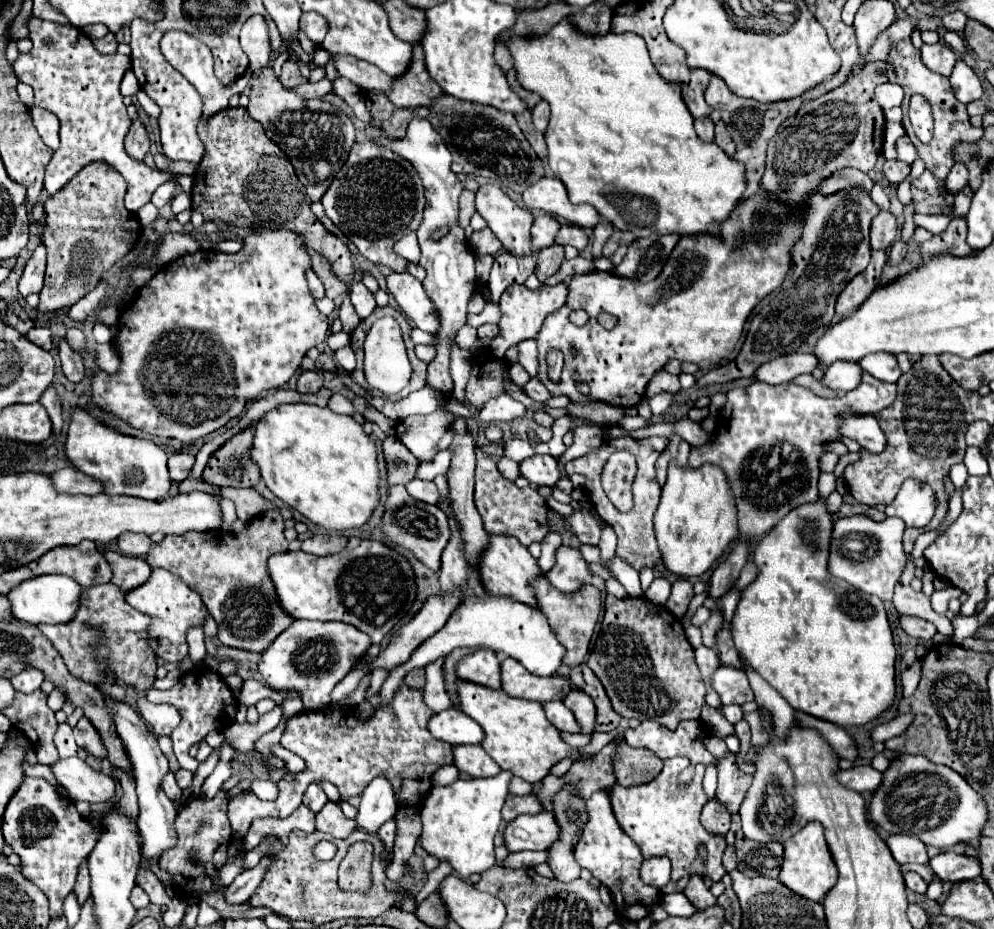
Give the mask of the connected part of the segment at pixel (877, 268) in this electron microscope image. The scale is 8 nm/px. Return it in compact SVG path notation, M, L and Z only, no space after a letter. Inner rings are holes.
M881 250L871 254L871 262L865 268L865 272L855 276L855 280L851 280L851 284L847 284L847 288L839 294L837 306L835 306L839 316L847 316L847 314L855 312L855 308L859 308L861 302L877 288L885 260L887 260L887 256Z

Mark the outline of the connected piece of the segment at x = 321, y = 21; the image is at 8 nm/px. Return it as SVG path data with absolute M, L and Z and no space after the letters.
M307 12L301 16L301 22L299 22L301 30L315 42L315 44L321 44L325 34L327 34L327 22L325 18L321 18L321 14L317 12Z

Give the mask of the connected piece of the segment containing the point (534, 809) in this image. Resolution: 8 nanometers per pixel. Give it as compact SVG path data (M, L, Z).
M509 794L507 800L505 800L505 806L501 810L501 816L503 816L503 822L511 822L521 814L537 814L541 810L543 808L541 808L539 800L533 794L529 794L529 796Z

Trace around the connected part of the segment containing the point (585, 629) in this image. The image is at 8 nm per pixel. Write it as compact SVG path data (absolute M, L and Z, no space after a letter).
M545 576L535 580L533 588L537 592L539 608L547 616L547 620L549 620L553 632L555 632L555 638L567 650L565 658L563 658L563 664L567 664L569 668L583 664L587 654L589 654L589 642L591 642L591 636L593 636L593 628L599 620L599 612L601 612L601 604L603 604L601 596L603 594L593 586L583 586L579 592L565 594L565 592L559 592L557 588L553 588Z

